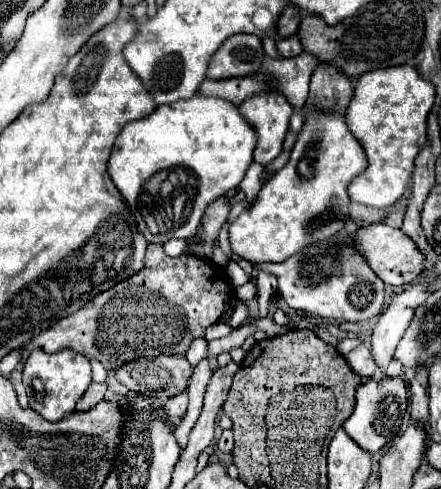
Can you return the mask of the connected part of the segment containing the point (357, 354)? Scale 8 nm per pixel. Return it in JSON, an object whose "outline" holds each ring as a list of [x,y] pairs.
{"outline":[[[360,344],[358,348],[354,348],[350,354],[344,356],[348,366],[358,374],[362,376],[364,380],[366,378],[372,378],[374,372],[376,372],[376,364],[372,362],[372,356],[370,356],[370,350],[366,348],[366,344]]]}

